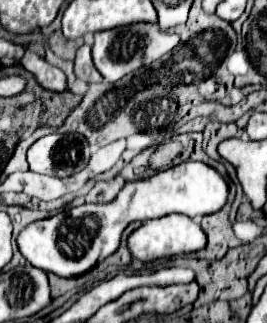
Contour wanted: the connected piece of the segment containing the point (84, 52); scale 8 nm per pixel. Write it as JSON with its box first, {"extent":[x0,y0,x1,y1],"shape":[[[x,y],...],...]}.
{"extent":[74,45,102,83],"shape":[[[82,45],[76,53],[76,61],[74,61],[74,73],[78,79],[86,81],[86,83],[100,83],[102,77],[98,73],[98,69],[92,63],[92,55],[90,55],[90,45]]]}

